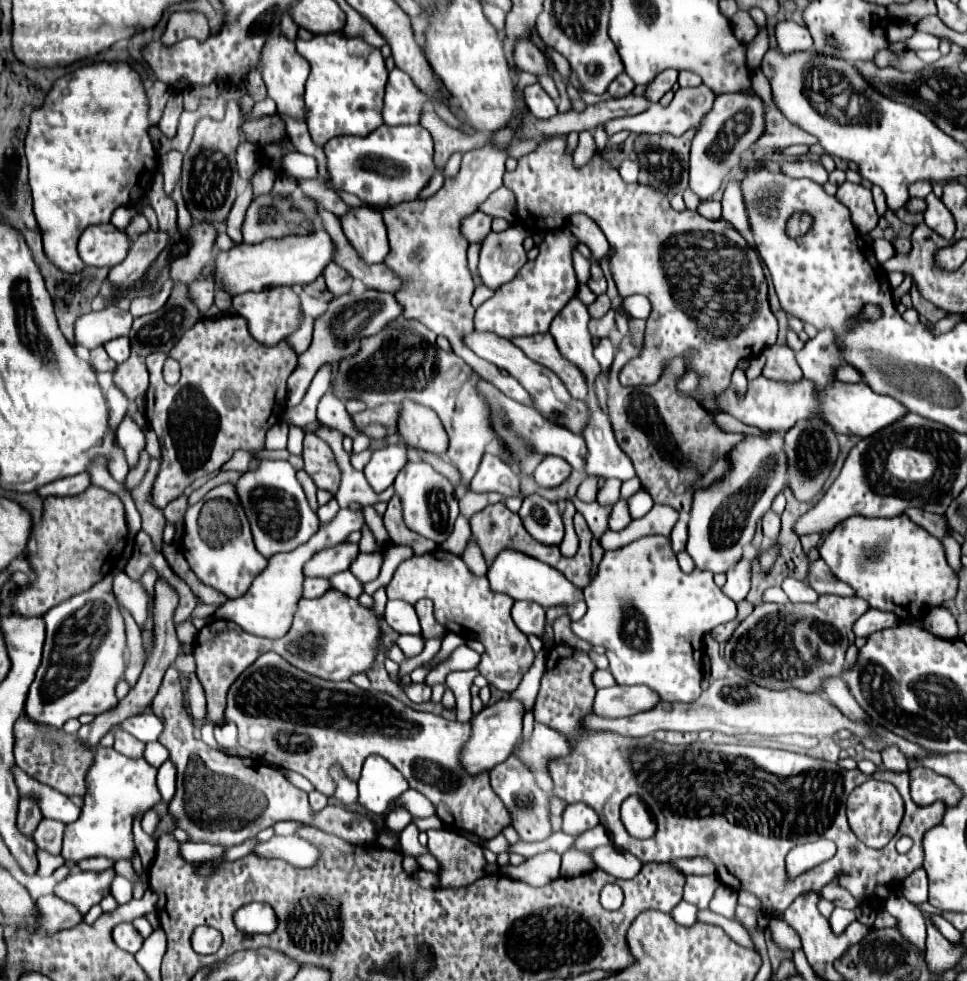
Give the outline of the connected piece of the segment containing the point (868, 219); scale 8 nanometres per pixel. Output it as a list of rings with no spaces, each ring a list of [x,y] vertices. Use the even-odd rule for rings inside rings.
[[[844,181],[838,187],[836,197],[840,203],[844,203],[850,209],[852,223],[856,225],[856,229],[860,233],[870,233],[876,227],[878,213],[876,213],[870,189],[862,187],[862,185],[854,185],[850,181]]]

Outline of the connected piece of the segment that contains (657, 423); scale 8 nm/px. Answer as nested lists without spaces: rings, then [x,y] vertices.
[[[638,319],[638,341],[632,341],[632,347],[618,347],[614,363],[608,369],[608,415],[616,441],[632,459],[636,475],[640,477],[642,487],[652,495],[654,503],[668,505],[676,511],[690,511],[694,493],[698,489],[708,489],[710,485],[726,477],[726,473],[730,471],[728,455],[744,439],[744,435],[722,431],[716,425],[712,413],[708,413],[690,397],[678,393],[676,379],[686,373],[682,359],[674,359],[672,363],[668,363],[660,381],[650,387],[620,385],[620,369],[640,353],[644,325],[644,319]]]

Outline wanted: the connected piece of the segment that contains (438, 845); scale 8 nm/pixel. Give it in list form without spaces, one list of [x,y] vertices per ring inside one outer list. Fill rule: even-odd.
[[[430,829],[427,848],[442,863],[442,887],[466,887],[484,875],[482,847],[451,829]]]

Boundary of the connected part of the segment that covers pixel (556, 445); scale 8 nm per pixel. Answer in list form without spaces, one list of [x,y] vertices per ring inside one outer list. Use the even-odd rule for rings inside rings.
[[[480,379],[478,383],[478,391],[484,395],[486,399],[486,407],[490,413],[490,427],[496,433],[496,441],[500,443],[500,447],[504,451],[510,453],[510,457],[514,461],[522,461],[524,457],[532,455],[532,453],[542,453],[542,455],[556,455],[562,457],[566,463],[572,465],[572,469],[582,471],[584,467],[584,455],[586,455],[586,447],[584,447],[584,439],[576,433],[572,433],[570,429],[566,429],[564,425],[546,419],[540,411],[536,411],[534,407],[522,405],[510,397],[506,397],[500,389],[496,389],[490,381]]]

